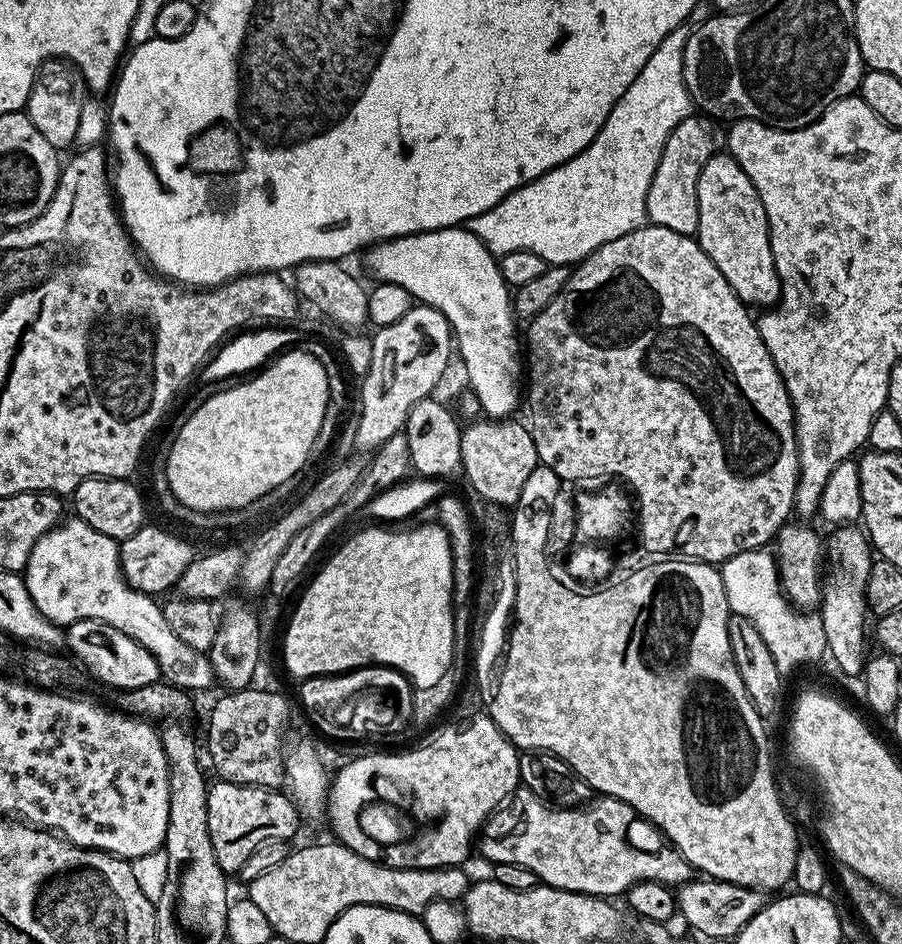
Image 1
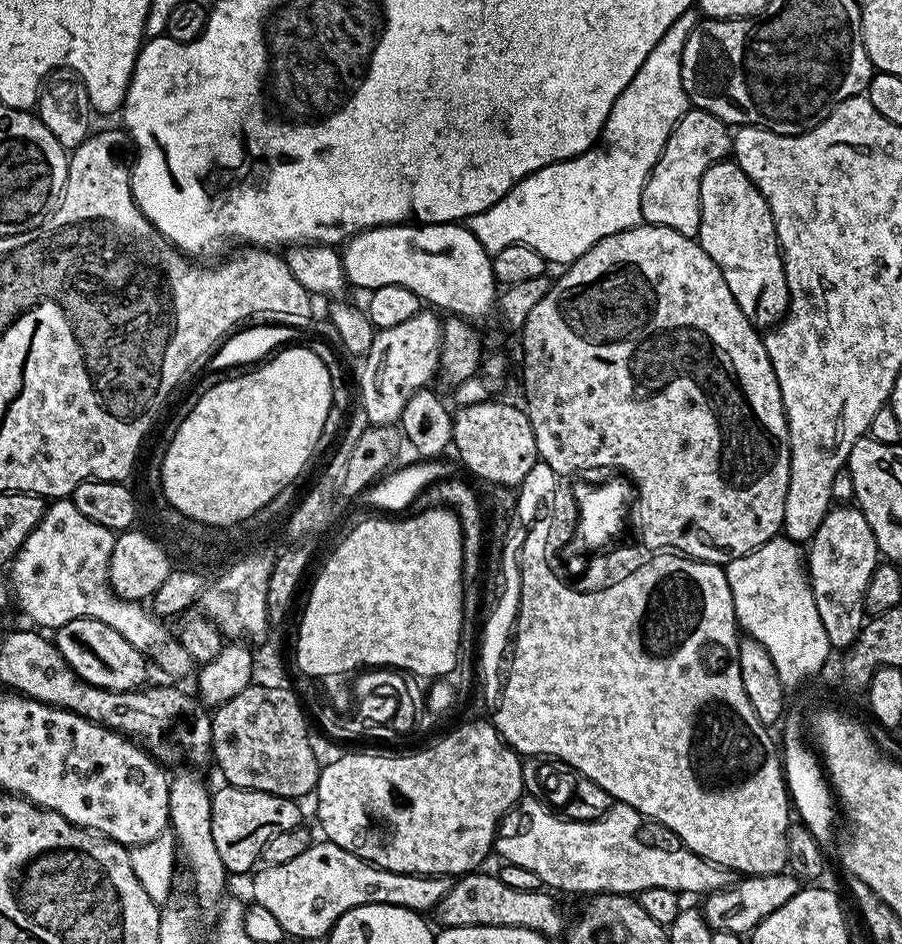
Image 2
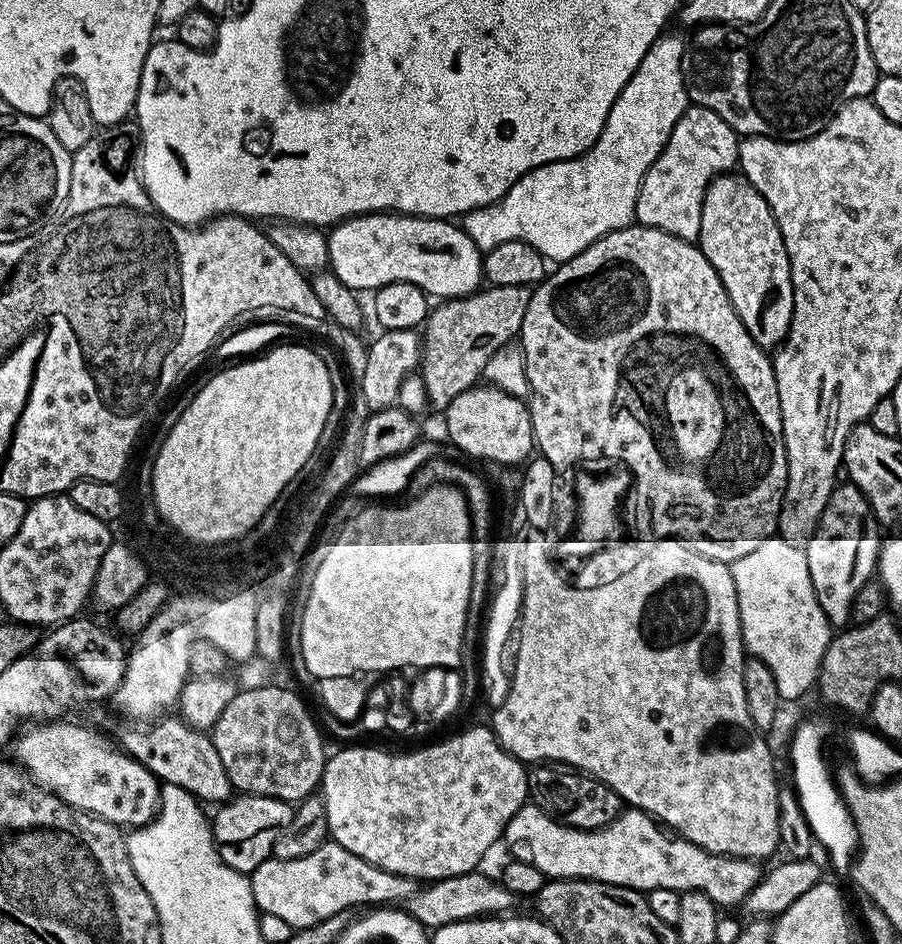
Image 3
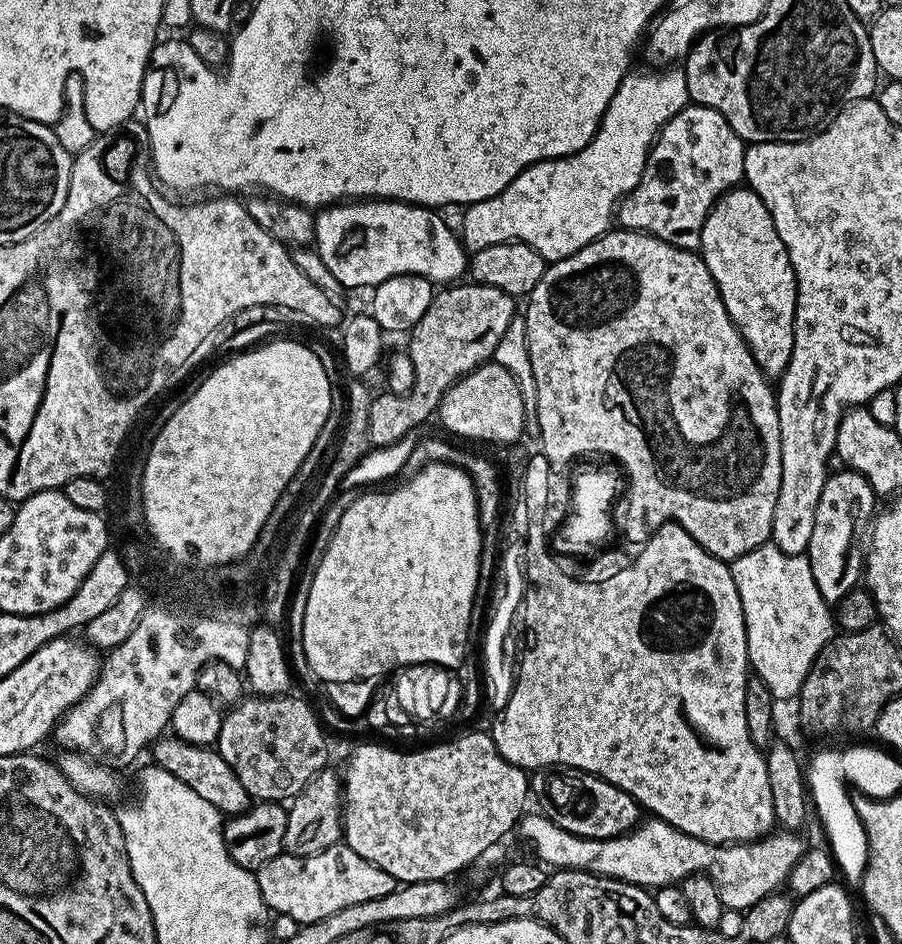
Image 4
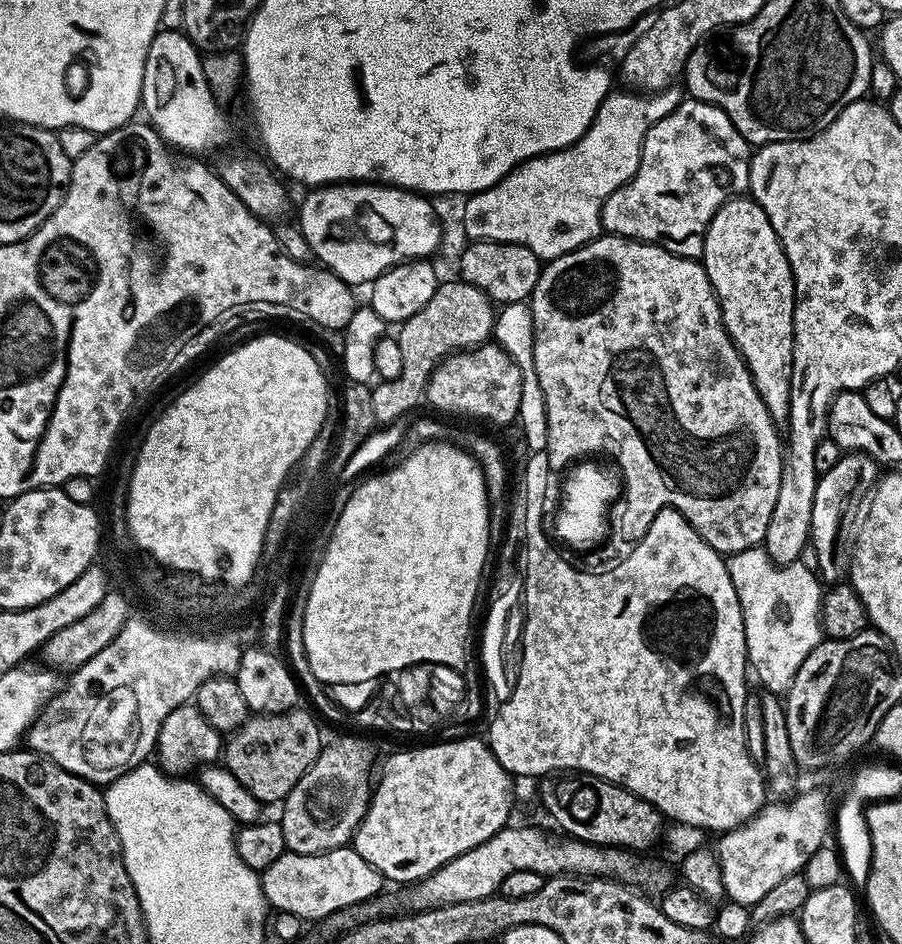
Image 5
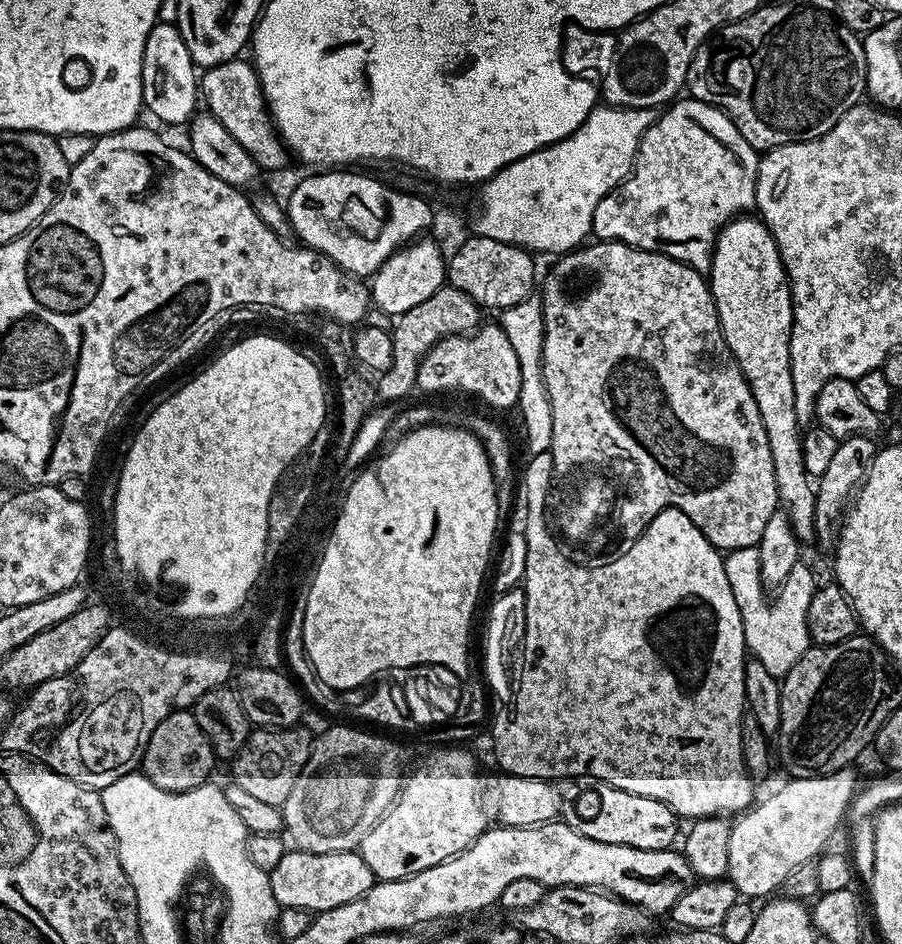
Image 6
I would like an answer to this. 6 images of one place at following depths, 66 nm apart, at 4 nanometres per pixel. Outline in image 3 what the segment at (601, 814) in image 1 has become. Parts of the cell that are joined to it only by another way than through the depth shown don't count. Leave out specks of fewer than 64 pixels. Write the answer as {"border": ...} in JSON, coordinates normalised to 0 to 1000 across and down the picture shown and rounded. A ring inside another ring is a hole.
{"border":[[[585,850],[574,858],[574,862],[570,862],[557,890],[560,895],[563,893],[563,898],[568,901],[567,906],[571,910],[596,917],[596,922],[601,922],[601,926],[608,932],[662,932],[681,939],[702,941],[715,947],[731,941],[747,943],[752,946],[774,943],[786,949],[795,960],[803,964],[810,963],[807,962],[810,958],[822,959],[845,927],[844,916],[839,912],[784,903],[778,896],[758,889],[753,883],[742,883],[717,860],[703,855],[688,859],[685,868],[670,877],[645,879],[621,872],[620,868],[601,859],[594,852]]]}

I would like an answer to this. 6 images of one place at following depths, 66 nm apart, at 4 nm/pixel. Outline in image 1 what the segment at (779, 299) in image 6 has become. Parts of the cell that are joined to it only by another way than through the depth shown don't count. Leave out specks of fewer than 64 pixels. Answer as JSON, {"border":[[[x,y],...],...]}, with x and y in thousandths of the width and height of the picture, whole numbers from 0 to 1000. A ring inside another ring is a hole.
{"border":[[[797,164],[787,166],[769,192],[774,213],[774,257],[792,282],[796,282],[819,318],[829,324],[844,322],[844,327],[851,328],[864,319],[867,302],[854,265],[848,219],[836,202],[798,203],[798,168]]]}

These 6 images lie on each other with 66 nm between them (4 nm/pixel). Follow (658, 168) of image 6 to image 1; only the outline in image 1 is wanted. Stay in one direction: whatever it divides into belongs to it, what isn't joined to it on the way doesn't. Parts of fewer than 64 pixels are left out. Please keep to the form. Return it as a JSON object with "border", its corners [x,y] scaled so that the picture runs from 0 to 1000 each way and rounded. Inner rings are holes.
{"border":[[[764,121],[753,133],[743,142],[743,146],[736,156],[736,163],[729,179],[729,191],[741,199],[724,197],[718,200],[716,210],[716,222],[718,233],[726,240],[742,242],[757,250],[772,250],[774,239],[774,213],[772,213],[771,198],[745,199],[748,195],[766,196],[775,186],[780,173],[787,166],[795,164],[800,157],[800,140],[797,140],[795,132],[788,126],[779,122]],[[779,125],[782,127],[779,127]],[[794,135],[794,136],[793,136]],[[798,157],[798,158],[797,158]]]}

